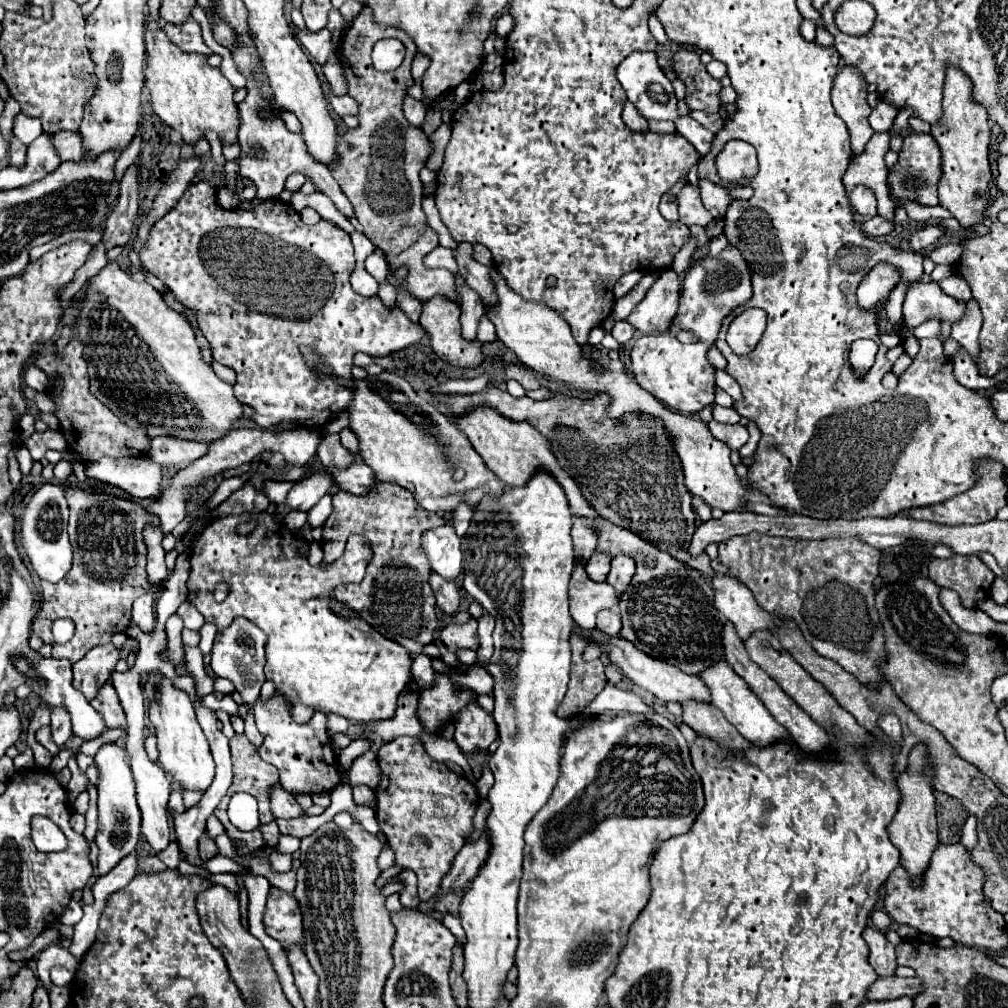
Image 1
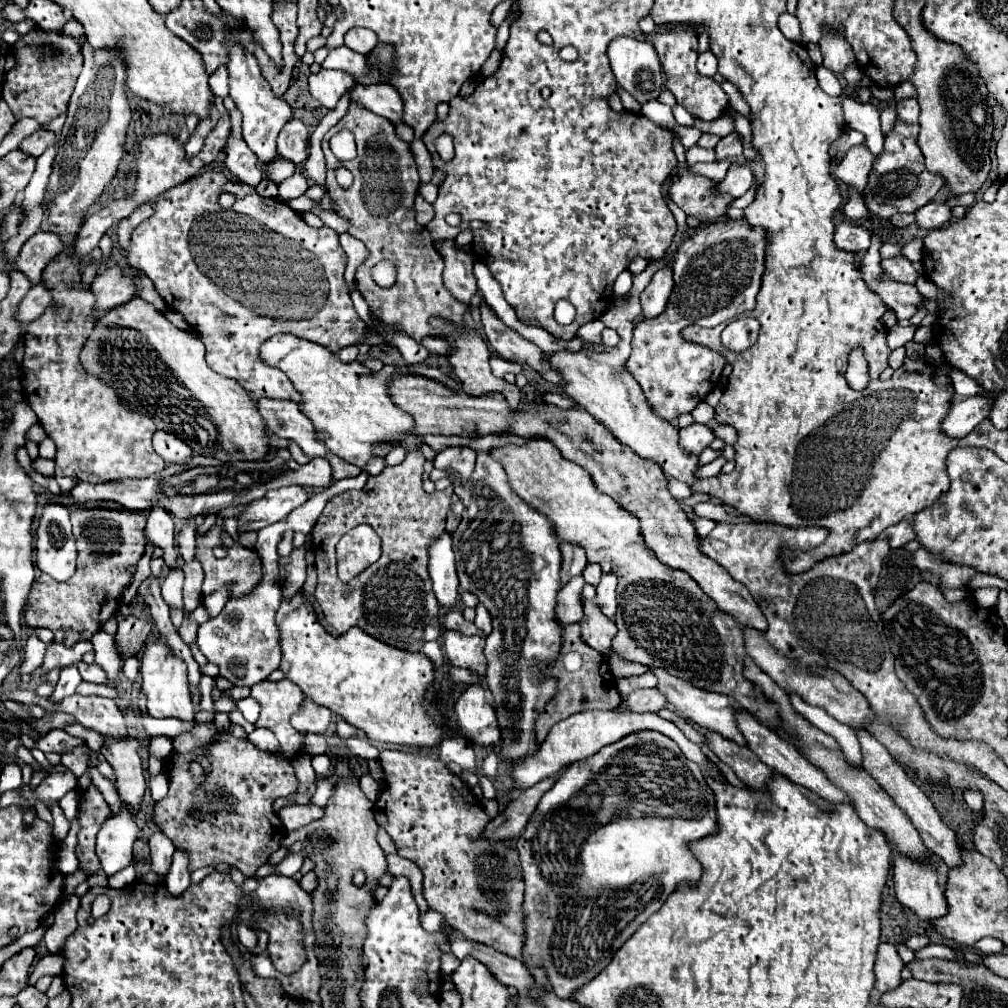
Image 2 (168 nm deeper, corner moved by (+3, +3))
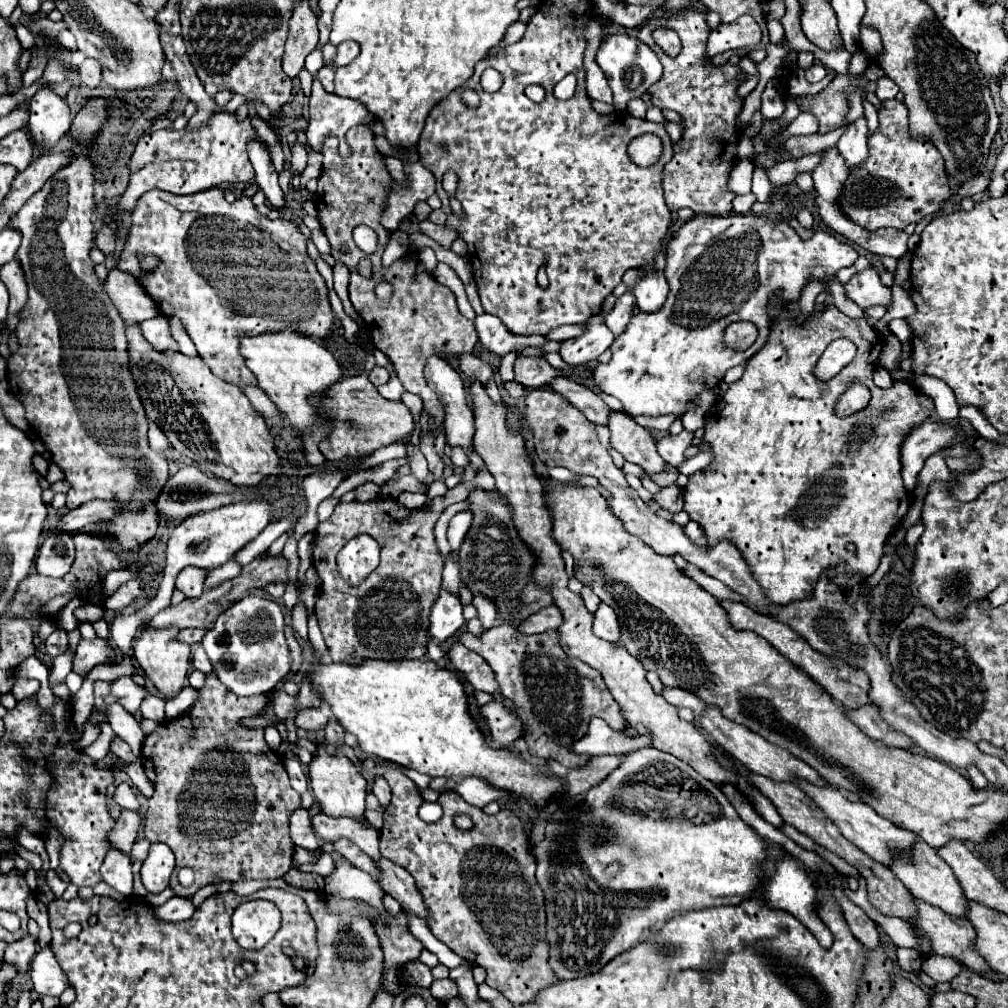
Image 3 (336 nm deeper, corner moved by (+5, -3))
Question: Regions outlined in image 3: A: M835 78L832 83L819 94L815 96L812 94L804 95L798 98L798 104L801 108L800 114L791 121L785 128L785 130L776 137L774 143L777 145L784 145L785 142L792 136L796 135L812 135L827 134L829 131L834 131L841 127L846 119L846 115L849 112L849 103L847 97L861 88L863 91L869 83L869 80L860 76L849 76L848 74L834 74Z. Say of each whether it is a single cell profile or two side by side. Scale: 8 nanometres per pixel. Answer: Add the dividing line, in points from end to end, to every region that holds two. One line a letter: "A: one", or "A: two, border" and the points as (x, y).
A: two, border (801, 112), (808, 110), (816, 118), (819, 125), (817, 132)

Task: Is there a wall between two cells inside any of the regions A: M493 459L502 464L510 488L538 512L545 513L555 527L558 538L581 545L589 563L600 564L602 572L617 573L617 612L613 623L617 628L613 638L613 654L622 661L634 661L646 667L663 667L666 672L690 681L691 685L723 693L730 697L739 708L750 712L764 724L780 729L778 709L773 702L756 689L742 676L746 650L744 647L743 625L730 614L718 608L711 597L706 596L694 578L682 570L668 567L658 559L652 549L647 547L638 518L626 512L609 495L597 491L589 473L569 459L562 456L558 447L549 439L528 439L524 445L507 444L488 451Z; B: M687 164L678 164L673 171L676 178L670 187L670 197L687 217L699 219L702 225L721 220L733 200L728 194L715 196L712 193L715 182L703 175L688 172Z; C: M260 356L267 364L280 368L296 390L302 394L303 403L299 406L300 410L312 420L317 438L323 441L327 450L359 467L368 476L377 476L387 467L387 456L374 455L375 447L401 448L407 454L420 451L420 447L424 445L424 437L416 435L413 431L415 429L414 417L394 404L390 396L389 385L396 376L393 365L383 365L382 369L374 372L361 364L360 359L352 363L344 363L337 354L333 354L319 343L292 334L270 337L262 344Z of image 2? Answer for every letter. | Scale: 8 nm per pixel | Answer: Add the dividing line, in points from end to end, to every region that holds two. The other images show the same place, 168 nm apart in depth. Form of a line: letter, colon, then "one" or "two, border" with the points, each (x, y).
A: one
B: one
C: one

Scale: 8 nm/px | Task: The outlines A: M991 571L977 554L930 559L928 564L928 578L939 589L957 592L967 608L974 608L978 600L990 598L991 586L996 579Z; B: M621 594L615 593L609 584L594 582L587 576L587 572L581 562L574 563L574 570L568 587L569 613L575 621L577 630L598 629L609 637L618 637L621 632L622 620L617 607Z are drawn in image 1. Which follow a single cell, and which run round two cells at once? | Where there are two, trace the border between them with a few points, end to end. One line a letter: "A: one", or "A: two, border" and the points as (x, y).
A: one
B: two, border (616, 609), (602, 609), (595, 616), (596, 628)

